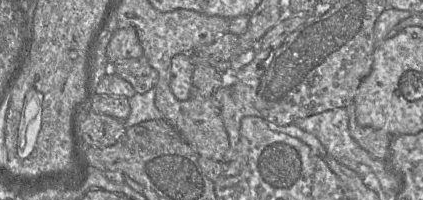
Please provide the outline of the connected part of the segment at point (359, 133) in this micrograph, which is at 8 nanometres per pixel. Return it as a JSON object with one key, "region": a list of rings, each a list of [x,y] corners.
{"region":[[[354,102],[347,106],[347,110],[349,132],[352,138],[374,158],[387,160],[392,136],[385,131],[359,125],[356,120]]]}

